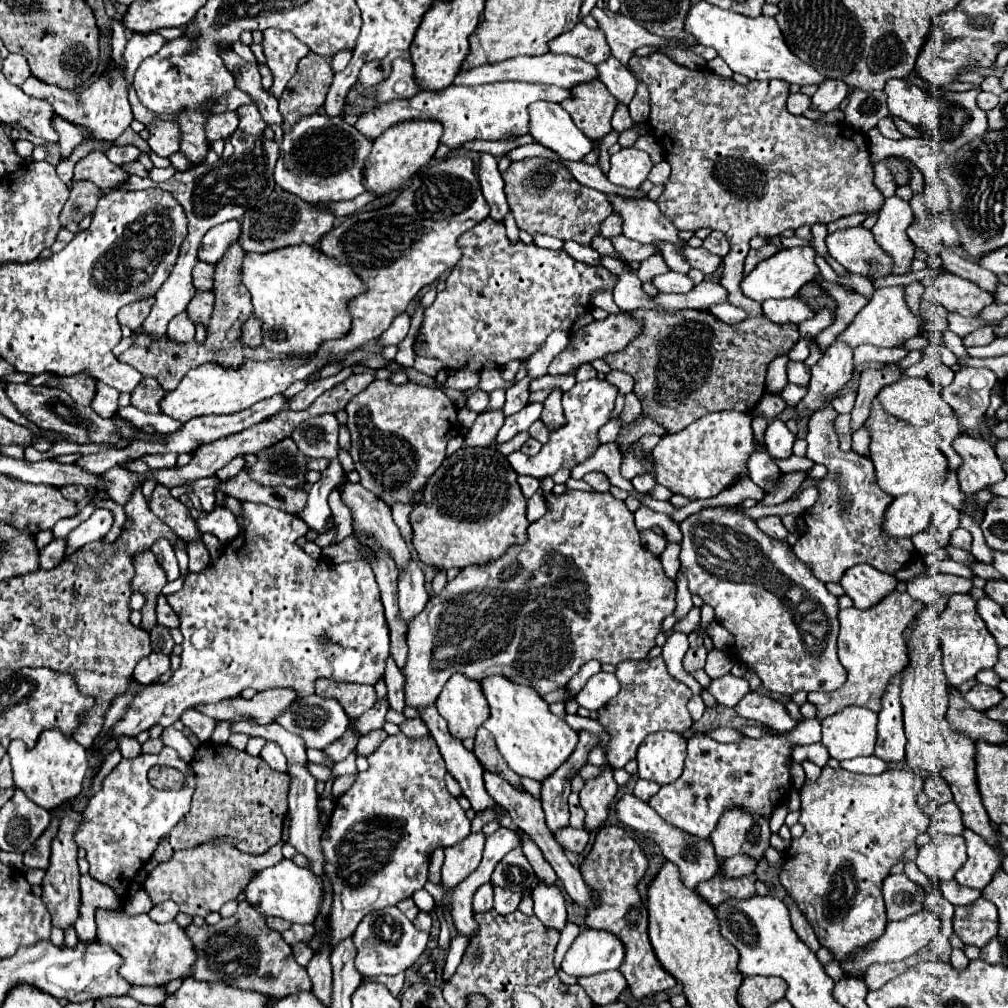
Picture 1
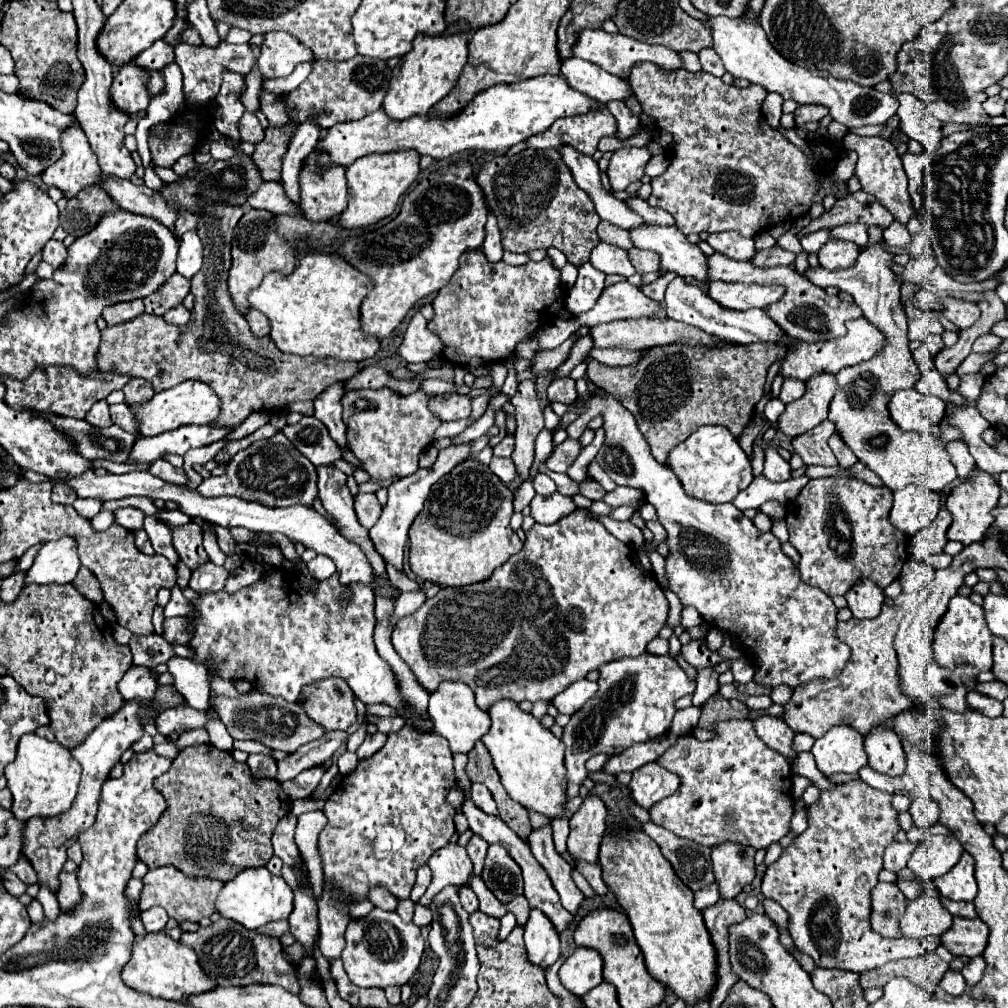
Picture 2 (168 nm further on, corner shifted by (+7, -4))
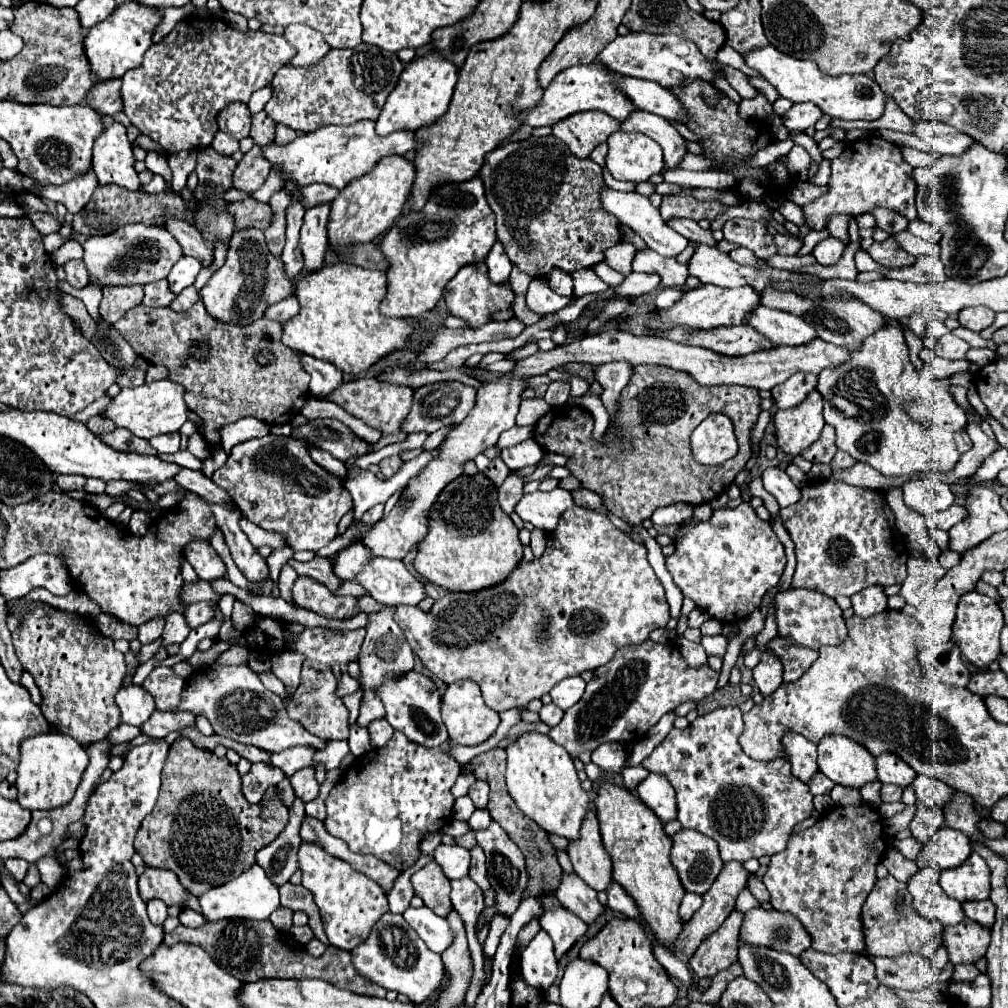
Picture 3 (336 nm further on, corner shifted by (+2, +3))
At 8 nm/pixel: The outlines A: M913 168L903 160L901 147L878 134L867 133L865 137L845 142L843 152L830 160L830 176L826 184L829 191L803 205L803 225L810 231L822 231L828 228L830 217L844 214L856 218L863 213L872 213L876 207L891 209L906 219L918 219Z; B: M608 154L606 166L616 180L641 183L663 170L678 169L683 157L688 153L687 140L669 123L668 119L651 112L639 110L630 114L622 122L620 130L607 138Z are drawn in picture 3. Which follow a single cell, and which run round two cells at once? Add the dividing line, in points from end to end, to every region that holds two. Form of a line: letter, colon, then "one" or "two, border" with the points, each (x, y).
A: one
B: two, border (620, 130), (641, 132), (651, 138), (661, 148), (664, 169)

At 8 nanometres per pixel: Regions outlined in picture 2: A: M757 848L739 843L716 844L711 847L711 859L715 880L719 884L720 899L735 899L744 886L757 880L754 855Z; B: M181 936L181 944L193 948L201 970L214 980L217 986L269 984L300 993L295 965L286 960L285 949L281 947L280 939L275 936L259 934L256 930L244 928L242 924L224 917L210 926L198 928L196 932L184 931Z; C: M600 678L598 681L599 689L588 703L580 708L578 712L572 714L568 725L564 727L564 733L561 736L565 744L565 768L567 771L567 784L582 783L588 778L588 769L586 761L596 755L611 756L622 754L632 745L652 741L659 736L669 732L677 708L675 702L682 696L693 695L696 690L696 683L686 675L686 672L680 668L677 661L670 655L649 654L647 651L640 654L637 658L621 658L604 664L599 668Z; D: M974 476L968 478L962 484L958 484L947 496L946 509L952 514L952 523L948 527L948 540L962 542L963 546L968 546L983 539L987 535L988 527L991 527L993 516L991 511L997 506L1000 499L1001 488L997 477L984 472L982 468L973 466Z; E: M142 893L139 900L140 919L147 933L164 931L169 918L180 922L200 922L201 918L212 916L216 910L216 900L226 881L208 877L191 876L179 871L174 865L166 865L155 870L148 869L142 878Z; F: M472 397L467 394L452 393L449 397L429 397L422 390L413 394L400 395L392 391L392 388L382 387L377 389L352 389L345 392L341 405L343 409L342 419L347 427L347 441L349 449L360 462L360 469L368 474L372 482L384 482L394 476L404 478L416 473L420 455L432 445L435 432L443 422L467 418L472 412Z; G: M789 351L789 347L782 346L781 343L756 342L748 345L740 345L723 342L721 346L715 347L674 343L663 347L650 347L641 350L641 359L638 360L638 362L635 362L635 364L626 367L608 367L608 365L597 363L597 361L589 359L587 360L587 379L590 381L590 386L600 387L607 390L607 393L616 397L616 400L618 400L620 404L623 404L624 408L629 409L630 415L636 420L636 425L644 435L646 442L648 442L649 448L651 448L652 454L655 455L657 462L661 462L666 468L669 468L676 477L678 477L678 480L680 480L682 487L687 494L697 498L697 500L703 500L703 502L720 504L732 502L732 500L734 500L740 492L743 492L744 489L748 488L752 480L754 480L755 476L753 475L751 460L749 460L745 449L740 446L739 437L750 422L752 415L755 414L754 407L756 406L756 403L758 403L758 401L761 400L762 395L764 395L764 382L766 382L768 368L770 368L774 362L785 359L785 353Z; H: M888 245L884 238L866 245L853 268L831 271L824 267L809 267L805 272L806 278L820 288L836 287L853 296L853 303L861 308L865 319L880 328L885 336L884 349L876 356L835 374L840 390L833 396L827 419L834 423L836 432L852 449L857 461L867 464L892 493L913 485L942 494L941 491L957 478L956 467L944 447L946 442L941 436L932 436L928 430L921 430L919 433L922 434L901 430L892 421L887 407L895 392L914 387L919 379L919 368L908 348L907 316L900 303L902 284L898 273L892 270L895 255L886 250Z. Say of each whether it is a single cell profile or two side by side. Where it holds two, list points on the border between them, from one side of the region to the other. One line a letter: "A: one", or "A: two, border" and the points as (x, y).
A: one
B: one
C: one
D: one
E: two, border (141, 911), (152, 905), (159, 905), (169, 917)
F: two, border (430, 397), (428, 401), (429, 409), (443, 421)
G: two, border (738, 437), (721, 424), (702, 424), (667, 454), (663, 462), (664, 464)
H: one

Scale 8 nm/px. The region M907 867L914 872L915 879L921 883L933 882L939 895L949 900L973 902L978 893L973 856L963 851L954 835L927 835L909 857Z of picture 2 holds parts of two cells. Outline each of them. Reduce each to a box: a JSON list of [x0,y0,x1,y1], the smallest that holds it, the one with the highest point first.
[[907,835,962,883],[933,851,978,902]]

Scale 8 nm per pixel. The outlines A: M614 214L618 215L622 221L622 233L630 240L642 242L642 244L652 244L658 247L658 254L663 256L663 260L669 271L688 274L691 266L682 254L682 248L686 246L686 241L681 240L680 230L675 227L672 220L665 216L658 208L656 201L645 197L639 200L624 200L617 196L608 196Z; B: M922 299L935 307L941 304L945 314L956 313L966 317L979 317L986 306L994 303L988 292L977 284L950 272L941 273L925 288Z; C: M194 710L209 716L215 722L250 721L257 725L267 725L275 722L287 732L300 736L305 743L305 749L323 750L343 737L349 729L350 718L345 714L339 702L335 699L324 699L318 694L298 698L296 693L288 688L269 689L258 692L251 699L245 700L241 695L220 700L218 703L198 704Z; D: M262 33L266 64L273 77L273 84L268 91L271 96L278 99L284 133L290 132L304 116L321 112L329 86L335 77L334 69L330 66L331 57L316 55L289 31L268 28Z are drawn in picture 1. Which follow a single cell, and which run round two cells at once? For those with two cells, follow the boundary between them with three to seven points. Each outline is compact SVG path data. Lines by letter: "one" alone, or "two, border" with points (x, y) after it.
A: one
B: one
C: two, border (297, 698), (284, 710), (273, 721)
D: two, border (309, 50), (296, 65), (294, 74), (280, 93), (278, 99)

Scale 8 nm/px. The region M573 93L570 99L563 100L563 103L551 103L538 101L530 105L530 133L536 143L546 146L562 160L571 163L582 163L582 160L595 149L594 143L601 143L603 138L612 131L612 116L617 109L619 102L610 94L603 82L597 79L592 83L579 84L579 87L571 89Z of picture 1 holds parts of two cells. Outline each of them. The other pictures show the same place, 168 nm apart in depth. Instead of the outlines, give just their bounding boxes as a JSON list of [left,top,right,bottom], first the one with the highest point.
[[561,79,619,143],[530,103,595,163]]

